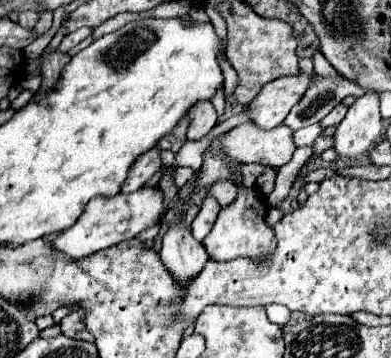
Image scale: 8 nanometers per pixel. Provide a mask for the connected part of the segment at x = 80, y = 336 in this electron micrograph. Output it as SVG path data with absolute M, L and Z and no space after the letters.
M69 314L61 320L61 332L65 336L71 336L75 340L87 340L87 342L95 342L95 338L87 332L87 328L83 326L83 314Z

